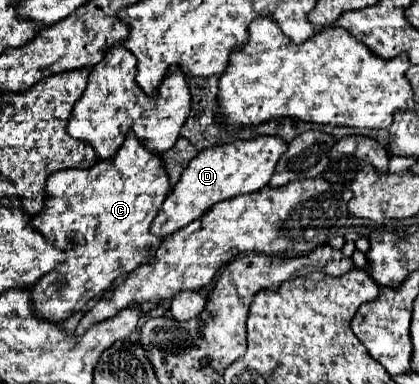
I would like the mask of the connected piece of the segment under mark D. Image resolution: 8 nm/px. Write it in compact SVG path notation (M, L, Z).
M255 137L251 141L235 141L231 145L221 145L201 151L195 159L191 159L179 183L163 201L161 211L151 223L153 235L163 239L179 231L181 227L187 227L191 221L203 217L205 211L209 211L215 203L263 189L273 175L273 167L277 159L285 153L285 147L287 143L281 141L279 137Z

